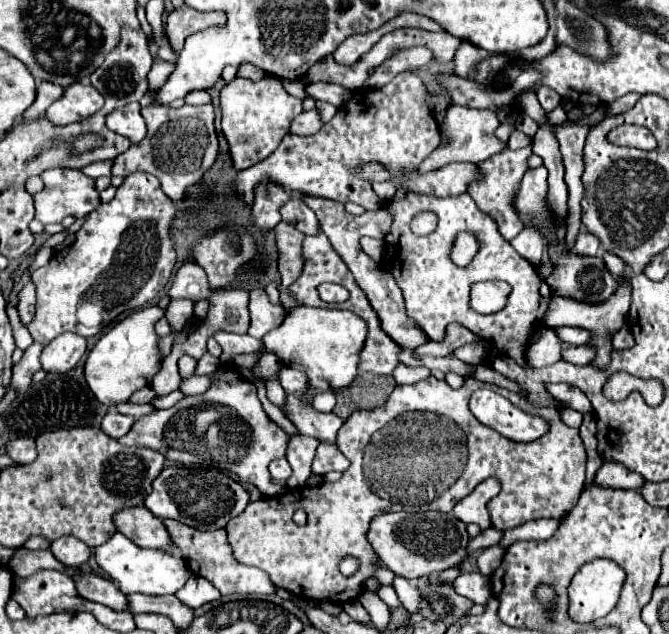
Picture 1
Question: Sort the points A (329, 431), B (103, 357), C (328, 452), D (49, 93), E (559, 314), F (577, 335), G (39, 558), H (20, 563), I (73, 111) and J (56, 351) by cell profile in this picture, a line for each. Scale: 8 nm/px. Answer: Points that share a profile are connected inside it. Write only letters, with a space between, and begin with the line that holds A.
A
B
C
D
E
F
G H
I
J

